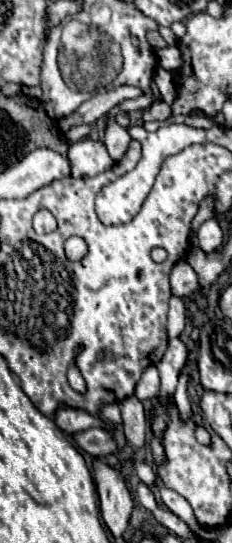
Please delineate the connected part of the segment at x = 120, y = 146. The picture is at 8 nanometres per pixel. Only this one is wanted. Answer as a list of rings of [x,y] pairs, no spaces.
[[[110,110],[108,116],[106,116],[106,136],[104,136],[104,142],[106,142],[106,150],[110,154],[110,158],[114,162],[118,162],[118,158],[122,158],[122,154],[126,152],[126,146],[130,144],[130,134],[126,132],[126,128],[118,126],[116,120],[116,110]]]

